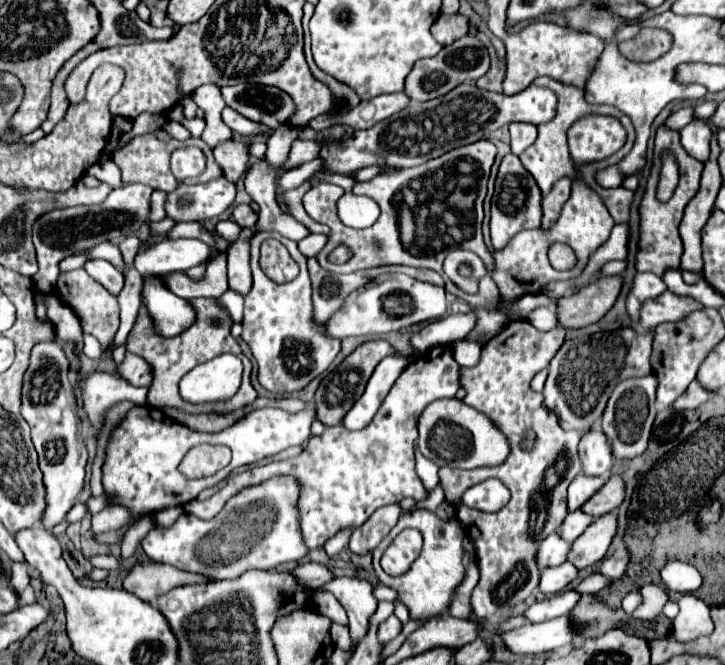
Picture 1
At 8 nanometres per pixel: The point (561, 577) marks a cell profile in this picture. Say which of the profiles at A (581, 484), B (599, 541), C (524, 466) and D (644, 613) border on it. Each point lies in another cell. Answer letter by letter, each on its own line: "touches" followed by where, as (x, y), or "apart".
A: apart
B: touches (573, 565)
C: touches (539, 580)
D: apart

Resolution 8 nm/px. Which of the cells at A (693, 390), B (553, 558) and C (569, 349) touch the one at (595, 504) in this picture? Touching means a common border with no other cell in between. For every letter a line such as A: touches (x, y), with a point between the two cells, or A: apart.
A: apart
B: apart
C: apart

